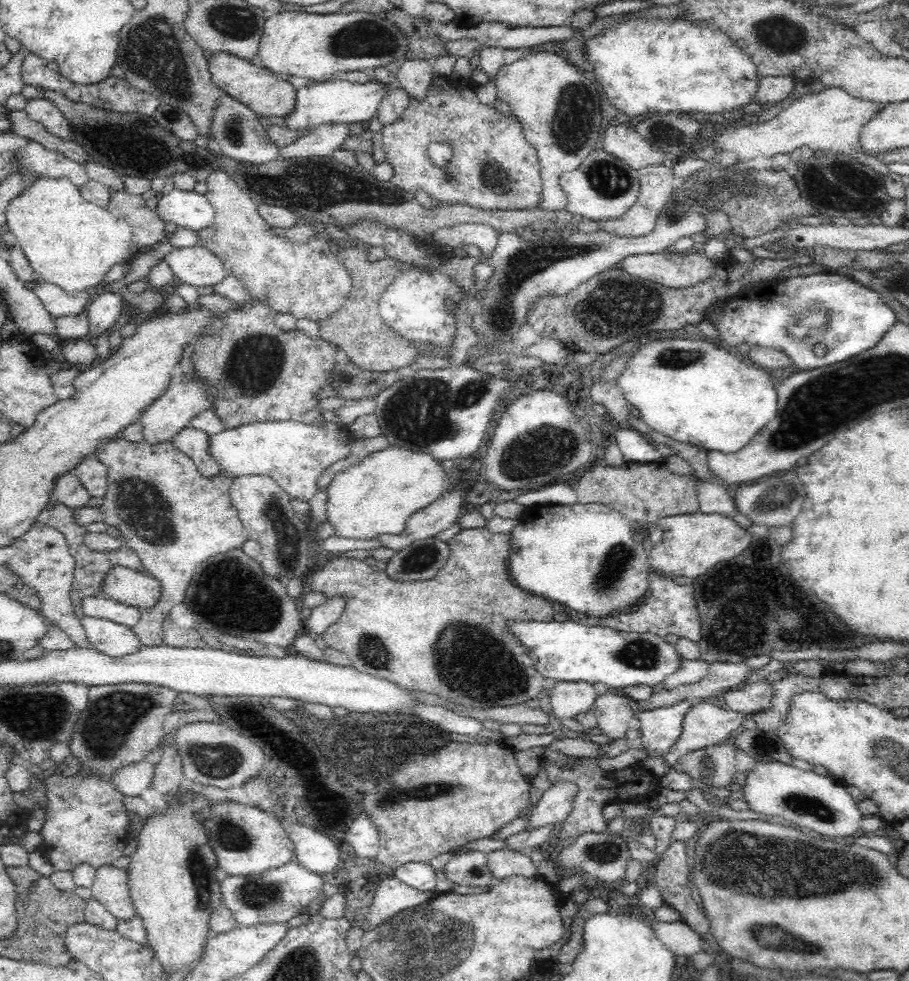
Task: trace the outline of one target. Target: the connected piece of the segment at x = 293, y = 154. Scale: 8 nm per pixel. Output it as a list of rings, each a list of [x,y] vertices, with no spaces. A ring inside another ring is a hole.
[[[346,123],[320,125],[320,128],[302,134],[292,145],[280,148],[276,159],[332,155],[349,135],[348,128]]]

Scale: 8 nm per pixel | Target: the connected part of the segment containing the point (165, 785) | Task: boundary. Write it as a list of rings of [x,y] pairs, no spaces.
[[[170,745],[163,748],[164,754],[159,764],[155,765],[151,786],[162,796],[169,794],[170,789],[177,787],[184,778],[182,774],[182,763],[178,757],[178,751]]]

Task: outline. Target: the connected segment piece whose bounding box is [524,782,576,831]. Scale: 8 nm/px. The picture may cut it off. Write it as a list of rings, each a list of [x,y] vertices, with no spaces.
[[[559,782],[549,786],[534,808],[527,820],[524,830],[531,831],[547,824],[562,822],[572,810],[576,796],[576,785],[570,782]]]

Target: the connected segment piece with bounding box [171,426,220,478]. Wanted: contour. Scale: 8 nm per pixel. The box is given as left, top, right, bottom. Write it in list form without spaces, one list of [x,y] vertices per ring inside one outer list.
[[[191,426],[183,428],[171,441],[180,452],[194,461],[202,476],[212,478],[220,474],[216,459],[208,451],[208,434]]]

